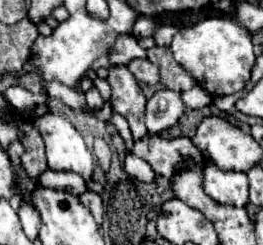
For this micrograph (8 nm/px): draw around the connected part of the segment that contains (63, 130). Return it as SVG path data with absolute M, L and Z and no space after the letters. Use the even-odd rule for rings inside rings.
M44 114L34 120L46 144L46 158L50 170L76 172L84 180L92 176L92 152L86 148L80 132L58 114Z

